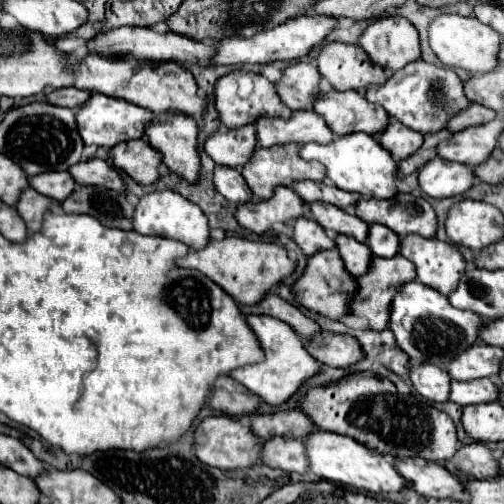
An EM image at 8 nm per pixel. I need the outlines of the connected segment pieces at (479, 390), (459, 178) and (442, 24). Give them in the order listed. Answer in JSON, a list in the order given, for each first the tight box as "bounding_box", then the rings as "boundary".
[{"bounding_box":[450,379,498,407],"boundary":[[[474,379],[474,381],[452,381],[450,383],[450,399],[452,403],[466,407],[472,403],[488,403],[496,401],[498,387],[490,379]]]},{"bounding_box":[418,157,474,199],"boundary":[[[440,157],[428,161],[418,175],[420,189],[436,199],[460,195],[470,189],[472,181],[474,181],[474,173],[468,165]]]},{"bounding_box":[428,13,500,73],"boundary":[[[442,13],[430,21],[428,35],[430,35],[432,51],[446,67],[460,67],[470,73],[482,73],[482,71],[490,71],[490,67],[496,67],[498,63],[496,53],[500,47],[500,35],[492,27],[480,23],[474,17]]]}]

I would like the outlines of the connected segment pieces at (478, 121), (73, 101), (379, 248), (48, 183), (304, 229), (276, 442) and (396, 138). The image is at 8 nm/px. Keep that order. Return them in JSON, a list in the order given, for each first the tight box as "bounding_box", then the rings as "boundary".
[{"bounding_box":[448,103,496,131],"boundary":[[[470,103],[466,109],[458,111],[450,121],[448,121],[448,131],[460,131],[472,125],[482,125],[488,123],[496,117],[496,113],[484,105],[478,103]]]},{"bounding_box":[46,87,92,109],"boundary":[[[68,87],[68,89],[58,89],[58,91],[52,91],[50,95],[46,95],[46,103],[52,103],[52,105],[58,105],[58,107],[68,107],[68,109],[76,109],[80,107],[92,93],[88,91],[78,91],[74,87]]]},{"bounding_box":[366,225,398,257],"boundary":[[[370,225],[366,243],[376,257],[394,257],[398,253],[398,235],[386,225]]]},{"bounding_box":[30,171,76,201],"boundary":[[[48,171],[48,173],[34,175],[30,179],[30,187],[50,199],[62,201],[66,199],[66,195],[70,195],[70,191],[74,191],[76,183],[68,175],[68,171]]]},{"bounding_box":[292,219,334,257],"boundary":[[[296,219],[292,223],[292,241],[310,257],[324,249],[334,249],[334,239],[314,221],[314,219]]]},{"bounding_box":[260,437,306,473],"boundary":[[[272,437],[264,441],[260,449],[260,463],[288,473],[306,471],[306,457],[302,455],[302,443],[298,443],[296,439]]]},{"bounding_box":[378,119,422,161],"boundary":[[[396,119],[388,121],[388,127],[378,135],[378,143],[392,153],[394,161],[410,157],[422,145],[422,133],[408,129]]]}]

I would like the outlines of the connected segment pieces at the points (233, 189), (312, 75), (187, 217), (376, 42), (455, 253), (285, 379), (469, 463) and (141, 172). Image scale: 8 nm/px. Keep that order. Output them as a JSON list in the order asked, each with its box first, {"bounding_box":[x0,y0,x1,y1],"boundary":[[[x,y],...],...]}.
[{"bounding_box":[214,165,252,203],"boundary":[[[216,165],[216,169],[214,169],[214,187],[230,203],[244,203],[246,199],[252,199],[246,183],[242,183],[240,171],[234,169],[234,167]]]},{"bounding_box":[276,63,320,111],"boundary":[[[292,63],[282,69],[282,79],[276,85],[278,97],[292,111],[312,109],[312,101],[318,95],[320,75],[310,63]]]},{"bounding_box":[132,191,210,247],"boundary":[[[154,191],[154,193],[142,195],[138,205],[134,207],[132,225],[134,225],[134,231],[142,235],[158,235],[158,237],[176,239],[180,243],[186,243],[188,247],[204,247],[206,237],[210,237],[210,227],[206,223],[202,209],[174,191]]]},{"bounding_box":[358,15,420,71],"boundary":[[[396,15],[372,21],[358,37],[358,45],[386,71],[404,67],[420,57],[418,31],[408,19]]]},{"bounding_box":[400,235,466,295],"boundary":[[[406,235],[400,239],[400,255],[416,265],[416,281],[448,295],[464,275],[466,261],[460,251],[438,239]]]},{"bounding_box":[228,315,320,405],"boundary":[[[248,315],[246,323],[254,331],[254,335],[258,337],[258,343],[260,343],[260,347],[264,351],[264,361],[234,369],[228,375],[232,379],[236,379],[238,383],[242,383],[252,393],[256,393],[262,401],[266,401],[270,405],[280,405],[290,395],[294,395],[298,391],[298,387],[308,377],[312,377],[314,373],[320,371],[320,363],[304,349],[298,335],[286,323],[282,323],[280,319],[266,317],[266,315]]]},{"bounding_box":[444,443,500,481],"boundary":[[[470,443],[462,445],[452,459],[444,461],[444,467],[458,479],[470,481],[470,479],[488,479],[496,477],[500,471],[494,467],[492,453],[482,443]]]},{"bounding_box":[112,139,162,183],"boundary":[[[144,139],[124,141],[112,147],[112,161],[114,167],[126,171],[136,183],[154,183],[160,177],[158,165],[162,163],[162,155],[150,147]]]}]

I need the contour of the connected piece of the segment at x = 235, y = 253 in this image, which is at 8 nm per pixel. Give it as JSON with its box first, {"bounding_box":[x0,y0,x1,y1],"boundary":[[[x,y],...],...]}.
{"bounding_box":[176,235,296,305],"boundary":[[[228,235],[224,239],[208,239],[204,249],[190,249],[182,259],[176,259],[178,267],[188,267],[204,273],[208,279],[218,283],[230,297],[234,297],[242,305],[258,303],[258,299],[270,291],[280,279],[288,277],[296,263],[288,259],[286,249],[272,241],[250,241],[242,237]]]}

